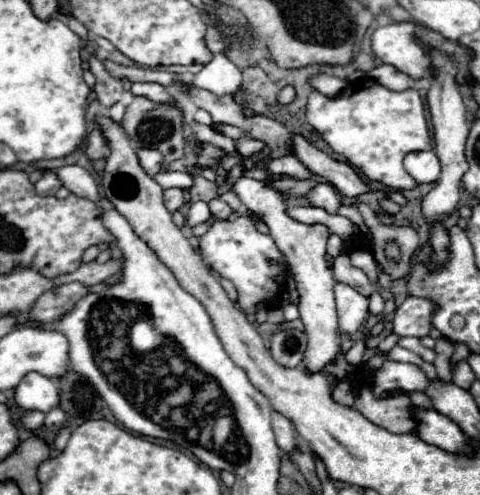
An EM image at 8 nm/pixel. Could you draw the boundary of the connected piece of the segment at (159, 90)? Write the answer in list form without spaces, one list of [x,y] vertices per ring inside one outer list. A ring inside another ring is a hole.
[[[132,83],[132,93],[134,95],[144,95],[152,101],[160,101],[160,103],[172,103],[174,97],[170,97],[166,93],[166,89],[158,83]]]

